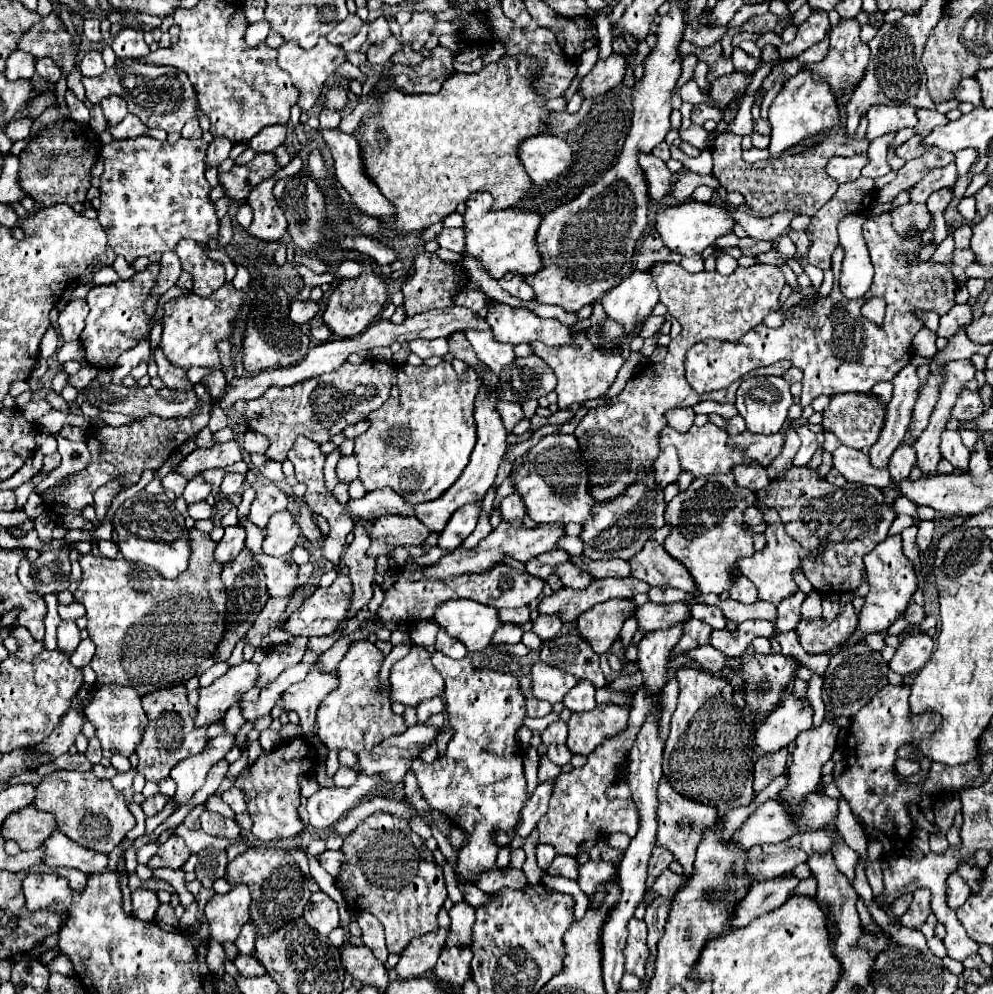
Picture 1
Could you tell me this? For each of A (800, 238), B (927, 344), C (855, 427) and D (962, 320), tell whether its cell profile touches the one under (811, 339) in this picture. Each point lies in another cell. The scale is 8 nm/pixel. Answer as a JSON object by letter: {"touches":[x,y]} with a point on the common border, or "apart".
{"A":"apart","B":{"touches":[914,338]},"C":{"touches":[851,391]},"D":{"touches":[947,311]}}

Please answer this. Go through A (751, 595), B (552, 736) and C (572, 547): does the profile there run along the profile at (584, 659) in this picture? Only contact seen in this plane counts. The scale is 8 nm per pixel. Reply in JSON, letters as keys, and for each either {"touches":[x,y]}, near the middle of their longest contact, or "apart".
{"A":"apart","B":"apart","C":"apart"}

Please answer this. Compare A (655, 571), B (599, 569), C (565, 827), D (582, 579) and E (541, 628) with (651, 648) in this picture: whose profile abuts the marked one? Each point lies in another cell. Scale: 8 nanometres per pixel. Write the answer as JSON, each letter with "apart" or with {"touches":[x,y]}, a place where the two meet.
{"A":"apart","B":"apart","C":{"touches":[650,692]},"D":"apart","E":"apart"}

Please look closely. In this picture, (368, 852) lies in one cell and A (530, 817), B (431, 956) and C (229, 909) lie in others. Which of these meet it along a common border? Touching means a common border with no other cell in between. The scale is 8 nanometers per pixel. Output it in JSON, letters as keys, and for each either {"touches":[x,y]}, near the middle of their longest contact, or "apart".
{"A":"apart","B":{"touches":[418,936]},"C":"apart"}

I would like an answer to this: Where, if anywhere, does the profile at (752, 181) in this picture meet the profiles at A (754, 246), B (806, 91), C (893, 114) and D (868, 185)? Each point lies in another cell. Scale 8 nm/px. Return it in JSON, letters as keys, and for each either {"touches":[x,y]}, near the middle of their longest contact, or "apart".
{"A":"apart","B":{"touches":[780,154]},"C":{"touches":[867,127]},"D":{"touches":[827,201]}}

